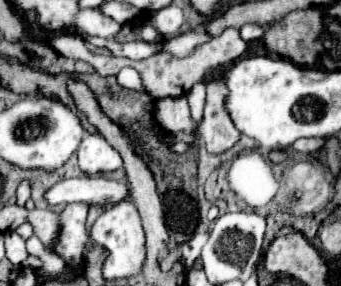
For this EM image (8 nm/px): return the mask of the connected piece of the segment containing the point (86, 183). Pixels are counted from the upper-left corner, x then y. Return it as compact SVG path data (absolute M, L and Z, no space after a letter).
M82 176L60 180L44 192L48 206L82 202L88 208L106 206L114 208L116 204L130 198L130 184L126 180L108 180L104 176Z

